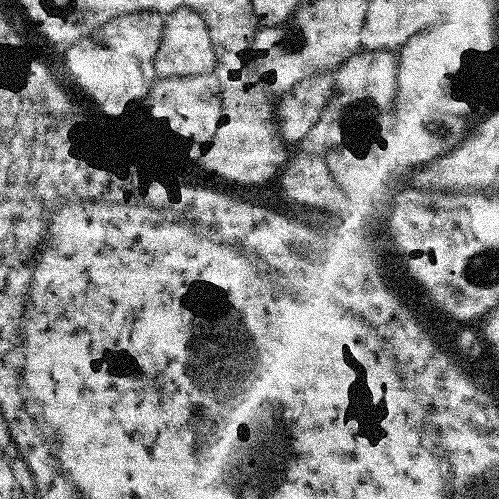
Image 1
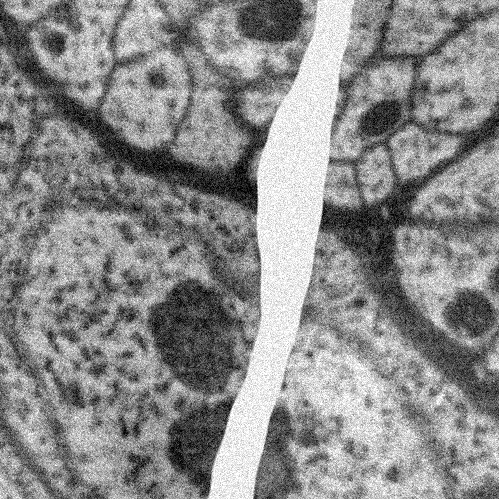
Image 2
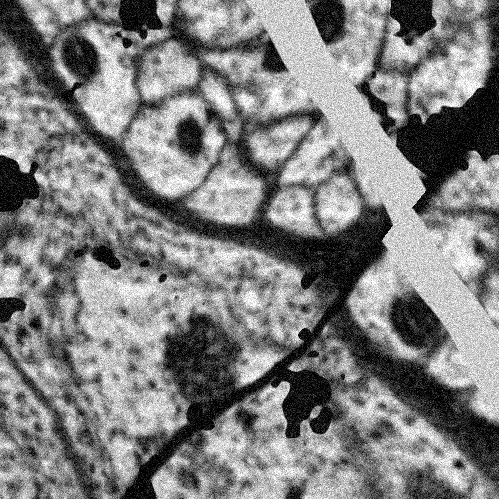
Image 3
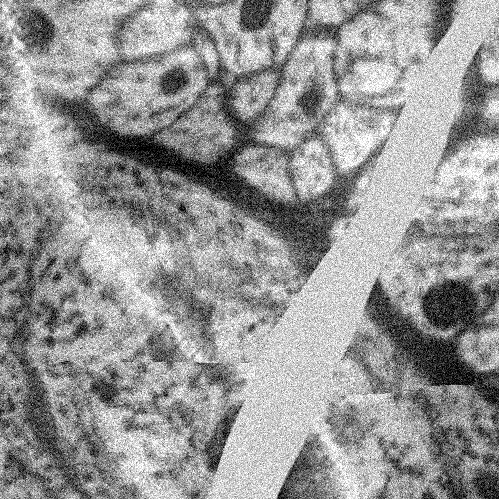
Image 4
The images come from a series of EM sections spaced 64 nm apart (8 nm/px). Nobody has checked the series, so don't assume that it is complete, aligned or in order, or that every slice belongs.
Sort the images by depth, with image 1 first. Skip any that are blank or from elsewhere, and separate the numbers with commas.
1, 2, 4, 3

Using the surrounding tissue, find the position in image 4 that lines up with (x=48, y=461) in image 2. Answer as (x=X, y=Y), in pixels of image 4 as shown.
(x=64, y=456)

